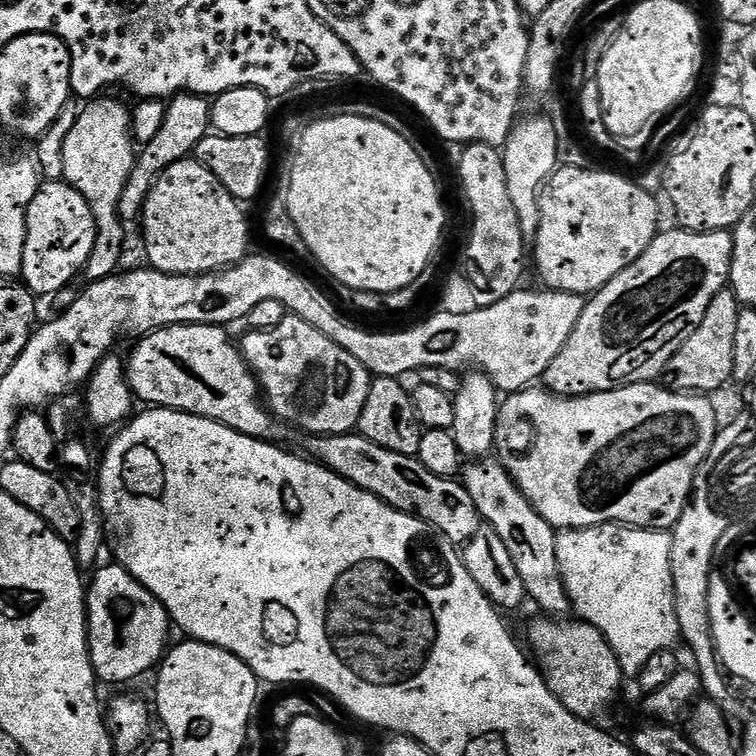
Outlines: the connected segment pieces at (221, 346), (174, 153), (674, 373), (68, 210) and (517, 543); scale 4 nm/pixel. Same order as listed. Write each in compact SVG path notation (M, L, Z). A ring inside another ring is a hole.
M171 324L168 328L160 328L156 332L148 333L147 336L139 337L139 339L133 343L136 345L133 346L132 353L130 353L129 356L126 356L128 384L132 387L133 397L135 397L139 403L141 400L141 402L144 403L141 405L144 406L151 406L154 408L173 408L174 410L185 412L186 414L194 414L195 416L201 416L202 418L210 418L214 422L230 426L242 434L253 436L255 440L284 442L280 440L287 438L289 429L268 411L265 401L262 399L259 380L257 380L256 375L252 373L252 367L244 361L243 351L238 347L237 341L235 344L235 342L228 337L228 332L229 329L227 327L218 324Z
M181 94L167 101L158 135L139 149L125 189L122 190L121 200L117 206L122 221L136 222L141 219L144 203L156 179L170 166L174 166L174 162L189 159L195 153L198 142L209 136L211 128L212 106L205 97Z
M725 290L717 294L714 302L710 302L710 310L706 310L706 318L702 318L702 326L694 330L690 342L686 342L686 346L682 346L682 350L678 350L678 354L674 354L674 358L670 358L664 367L663 387L671 388L674 392L709 394L732 380L734 338L741 307L735 292Z
M64 180L41 183L26 214L26 246L20 276L33 296L43 298L60 292L88 267L95 242L95 220L86 198Z
M480 458L469 464L472 465L469 468L467 465L462 472L464 488L470 498L474 498L474 506L480 512L481 521L496 532L502 542L506 542L506 550L510 550L510 558L514 558L514 566L518 570L518 578L522 578L527 599L533 600L544 611L541 613L567 613L564 611L572 608L572 599L560 577L557 529L552 528L550 522L538 514L538 510L534 510L503 464L492 458Z

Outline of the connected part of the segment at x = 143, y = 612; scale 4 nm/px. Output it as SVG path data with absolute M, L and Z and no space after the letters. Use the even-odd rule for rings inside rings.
M109 562L105 568L97 567L91 576L86 588L88 653L97 681L124 684L127 680L146 675L148 671L151 673L164 659L170 644L168 611L120 564Z

